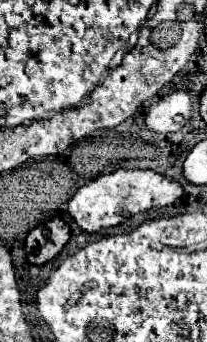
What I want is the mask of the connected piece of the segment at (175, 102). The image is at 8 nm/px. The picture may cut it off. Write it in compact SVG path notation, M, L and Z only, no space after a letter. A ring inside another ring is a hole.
M175 91L145 109L145 125L155 133L173 133L185 127L191 115L191 93Z

